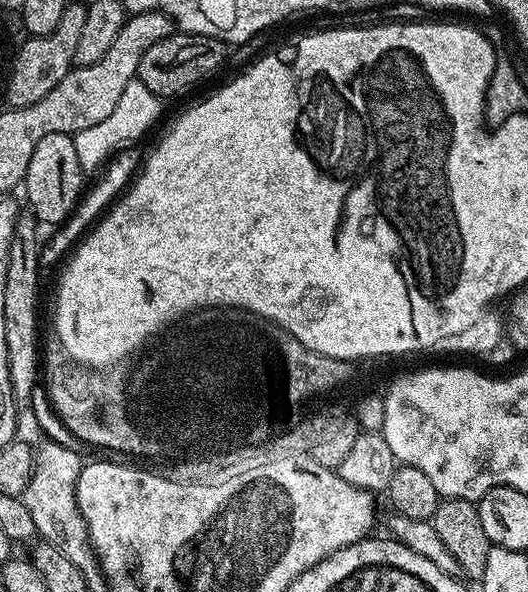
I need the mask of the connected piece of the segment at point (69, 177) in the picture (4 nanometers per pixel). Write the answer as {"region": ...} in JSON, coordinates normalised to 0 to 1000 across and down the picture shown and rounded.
{"region":[[[125,223],[87,226],[80,240],[64,247],[64,260],[57,260],[57,274],[49,280],[42,324],[53,329],[51,350],[78,380],[112,382],[134,365],[161,323],[163,294],[148,274],[148,260],[140,253],[136,230]]]}

